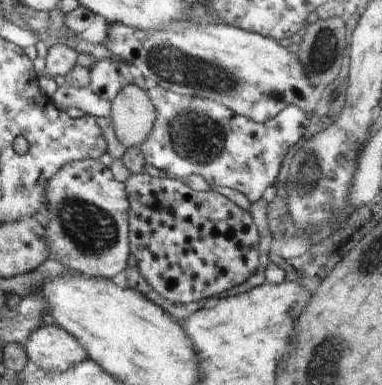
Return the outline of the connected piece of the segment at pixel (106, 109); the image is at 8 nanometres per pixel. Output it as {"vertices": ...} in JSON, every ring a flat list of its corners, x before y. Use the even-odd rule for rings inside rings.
{"vertices":[[63,84,57,87,51,99,59,110,65,112,70,108,77,108,94,118,110,118,111,101,98,97,89,88,74,88]]}

